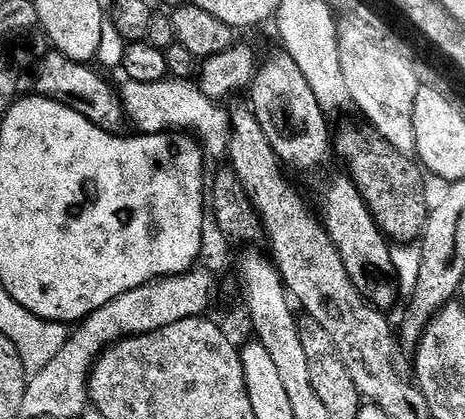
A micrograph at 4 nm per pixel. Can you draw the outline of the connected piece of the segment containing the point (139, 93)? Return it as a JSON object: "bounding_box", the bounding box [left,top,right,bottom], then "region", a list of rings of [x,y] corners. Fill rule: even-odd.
{"bounding_box":[120,78,230,160],"region":[[[167,78],[158,82],[138,82],[125,80],[120,96],[123,108],[130,123],[134,123],[141,134],[162,133],[171,131],[198,131],[196,134],[203,154],[210,160],[225,158],[229,152],[230,115],[227,108],[222,109],[217,102],[206,98],[199,86],[192,87],[191,82],[179,78]]]}

